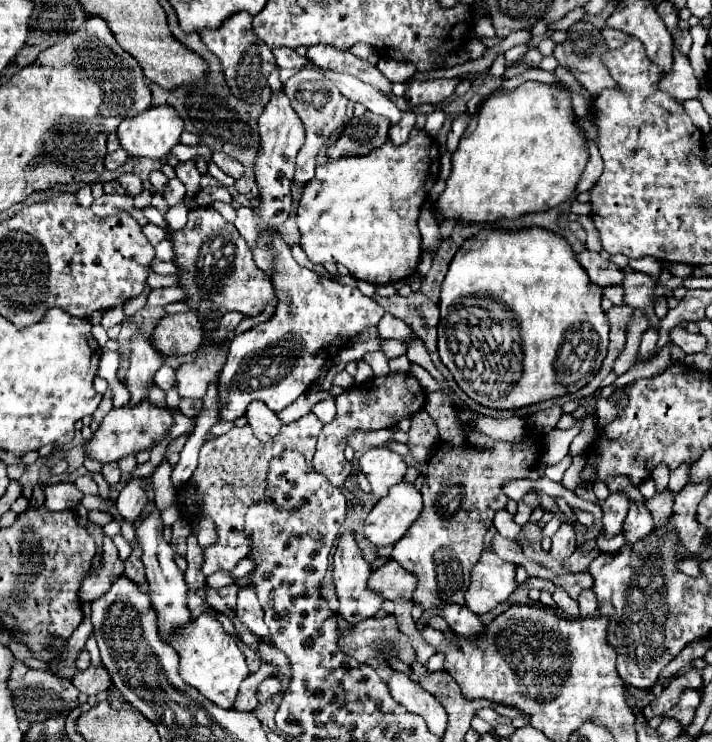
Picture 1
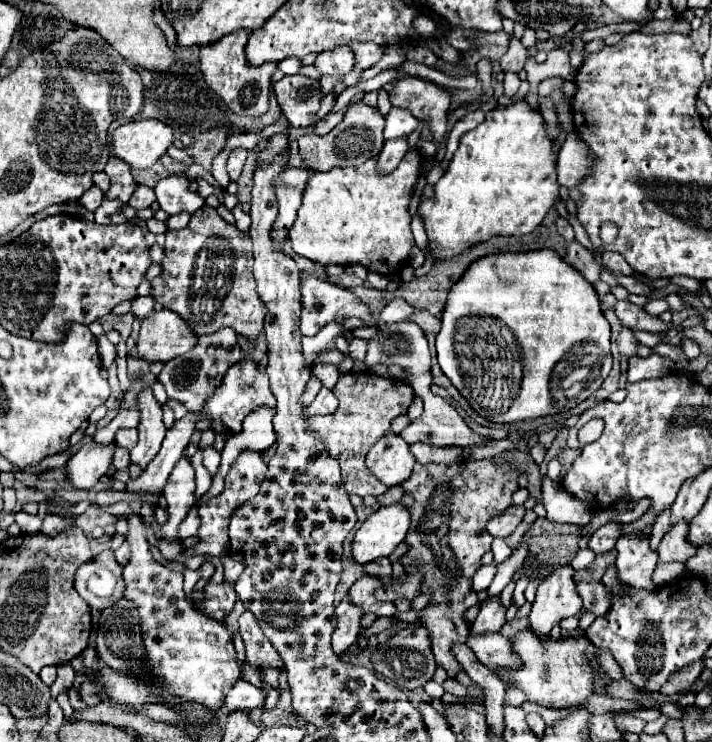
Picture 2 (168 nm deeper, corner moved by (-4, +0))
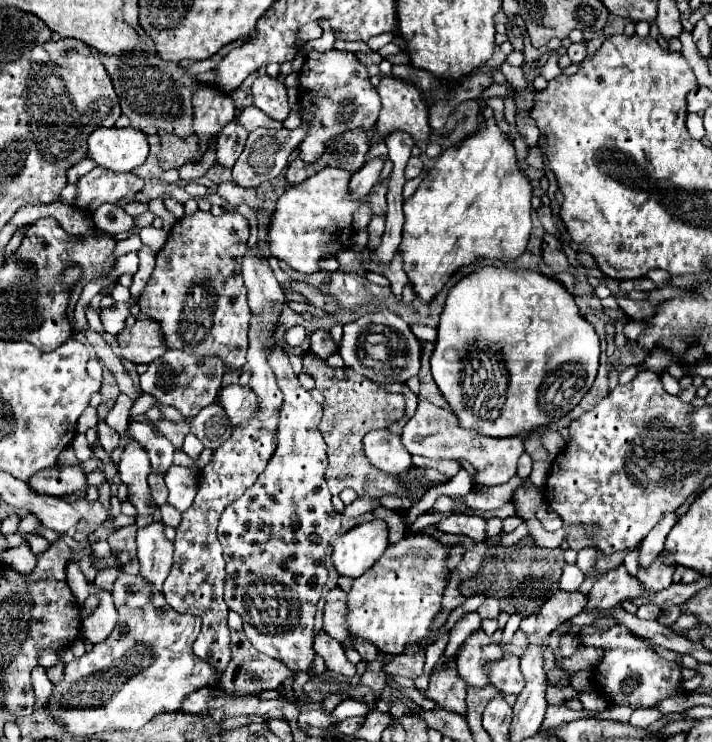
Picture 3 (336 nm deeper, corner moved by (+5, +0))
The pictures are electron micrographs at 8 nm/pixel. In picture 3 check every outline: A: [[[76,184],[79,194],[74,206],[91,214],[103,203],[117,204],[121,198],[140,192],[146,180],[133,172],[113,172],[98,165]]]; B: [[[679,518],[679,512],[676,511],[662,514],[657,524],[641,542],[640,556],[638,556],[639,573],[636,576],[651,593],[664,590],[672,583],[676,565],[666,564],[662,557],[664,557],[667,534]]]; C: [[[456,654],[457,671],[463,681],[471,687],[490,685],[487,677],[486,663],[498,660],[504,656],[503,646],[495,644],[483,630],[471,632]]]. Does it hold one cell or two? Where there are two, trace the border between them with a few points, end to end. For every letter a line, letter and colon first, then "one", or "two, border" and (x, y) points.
A: one
B: two, border (663, 553), (648, 565), (639, 565)
C: one

